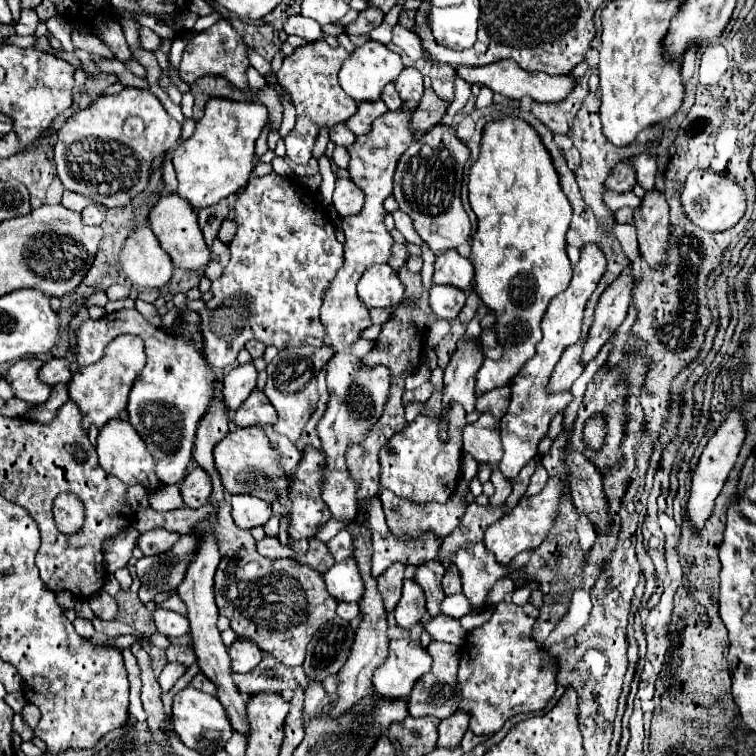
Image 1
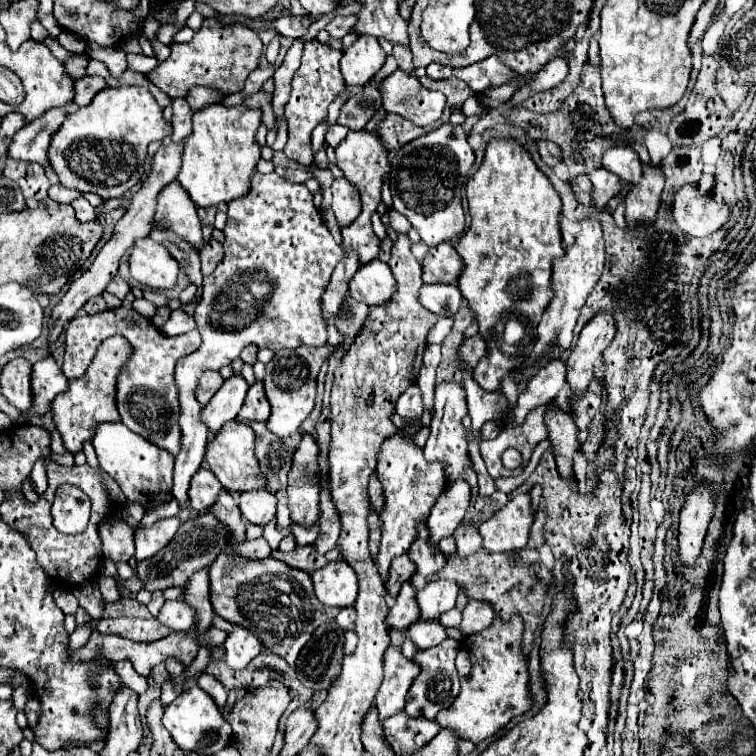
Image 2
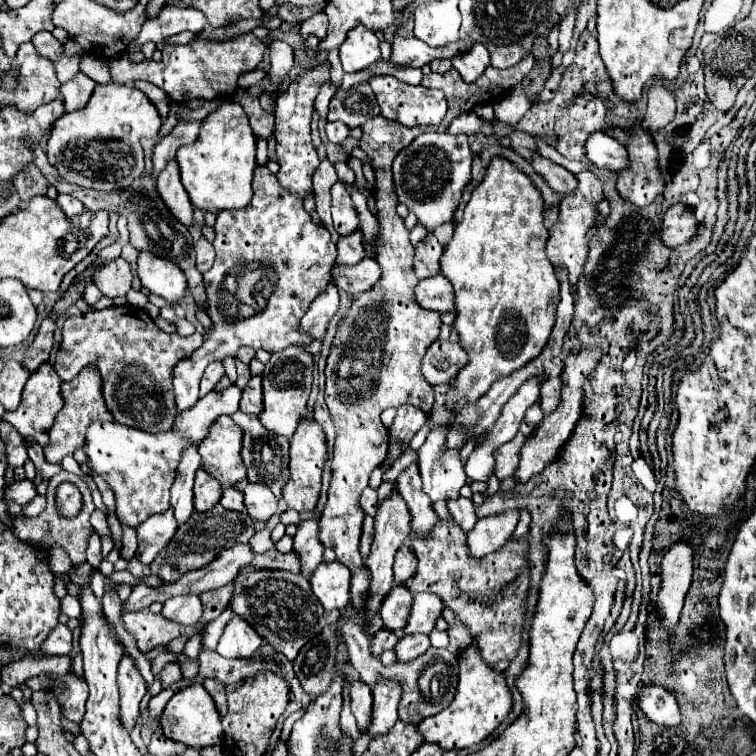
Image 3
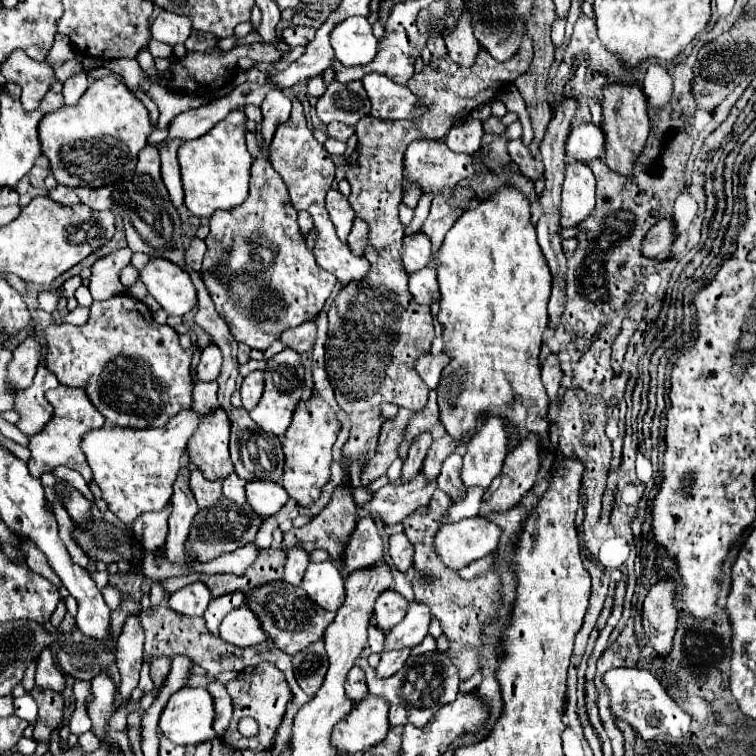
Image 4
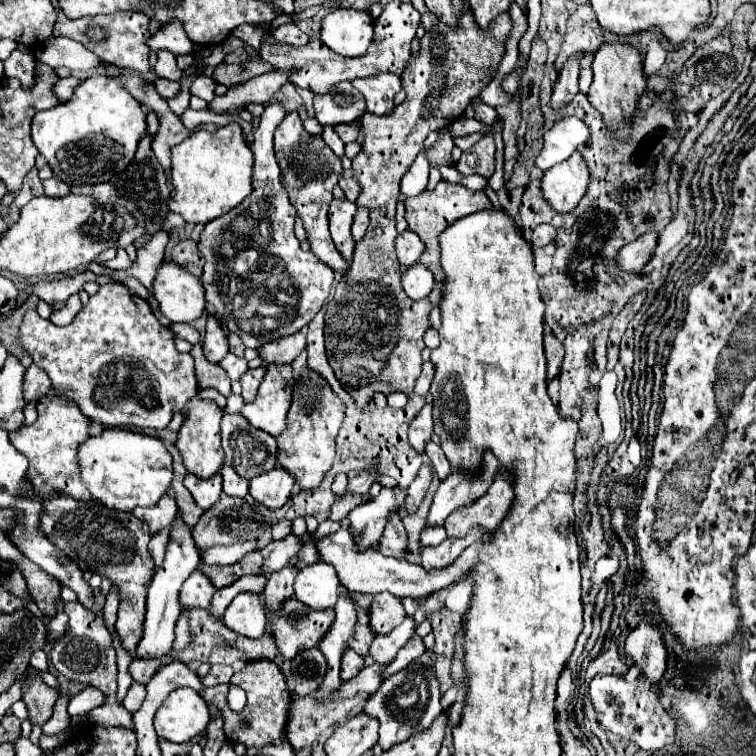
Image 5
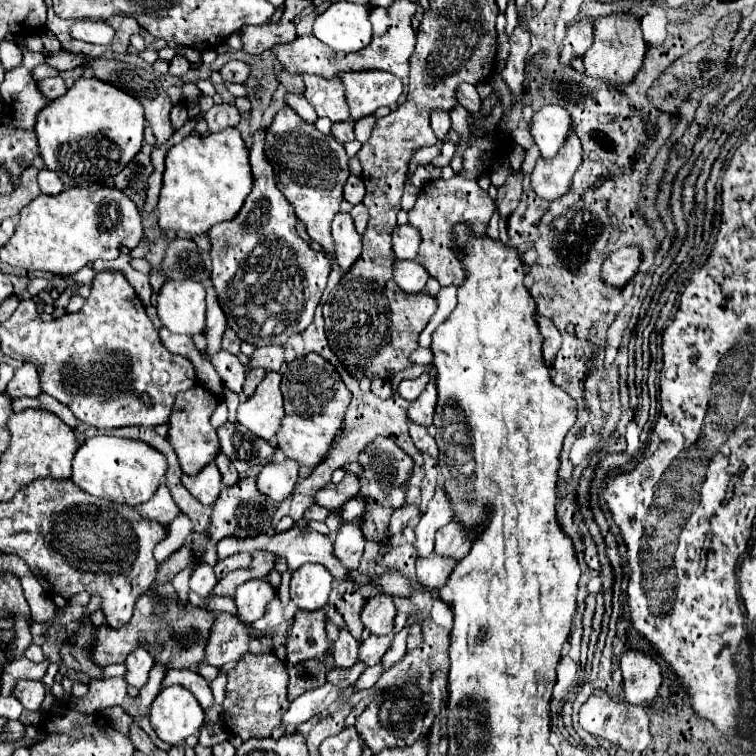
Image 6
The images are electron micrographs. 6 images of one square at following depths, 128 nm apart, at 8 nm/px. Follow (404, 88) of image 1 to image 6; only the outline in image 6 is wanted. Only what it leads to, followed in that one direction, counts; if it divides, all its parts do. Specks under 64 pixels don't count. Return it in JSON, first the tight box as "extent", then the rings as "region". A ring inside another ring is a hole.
{"extent":[338,70,402,120],"region":[[[384,70],[344,72],[338,78],[342,80],[352,120],[374,114],[380,106],[394,106],[402,94],[402,80]]]}

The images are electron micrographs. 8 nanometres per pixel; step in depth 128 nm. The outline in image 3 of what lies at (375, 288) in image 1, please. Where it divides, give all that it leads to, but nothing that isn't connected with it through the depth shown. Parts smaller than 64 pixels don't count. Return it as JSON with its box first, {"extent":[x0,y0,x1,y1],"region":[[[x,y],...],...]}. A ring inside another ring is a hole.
{"extent":[332,256,380,296],"region":[[[366,256],[358,264],[332,264],[332,276],[338,288],[346,290],[350,296],[366,292],[380,278],[380,266],[374,258]]]}

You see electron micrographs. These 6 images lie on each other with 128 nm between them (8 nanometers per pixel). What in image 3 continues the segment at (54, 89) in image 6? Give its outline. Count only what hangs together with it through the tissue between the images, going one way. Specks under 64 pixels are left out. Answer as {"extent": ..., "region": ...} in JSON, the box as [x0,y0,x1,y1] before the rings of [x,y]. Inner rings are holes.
{"extent":[60,72,96,112],"region":[[[78,72],[76,80],[66,82],[66,90],[64,90],[64,86],[60,86],[60,94],[62,94],[66,110],[70,112],[70,110],[84,108],[84,104],[90,98],[90,90],[94,90],[94,86],[96,86],[96,82],[88,80],[88,76],[84,72]],[[84,88],[88,88],[88,90],[84,92]]]}

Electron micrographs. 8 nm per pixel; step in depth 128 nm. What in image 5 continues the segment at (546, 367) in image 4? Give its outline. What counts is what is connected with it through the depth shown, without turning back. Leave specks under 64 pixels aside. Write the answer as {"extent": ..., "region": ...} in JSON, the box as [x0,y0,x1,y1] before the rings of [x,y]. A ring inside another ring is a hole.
{"extent":[544,334,564,380],"region":[[[544,334],[544,350],[548,358],[548,380],[560,374],[560,364],[564,358],[564,346],[554,334]]]}

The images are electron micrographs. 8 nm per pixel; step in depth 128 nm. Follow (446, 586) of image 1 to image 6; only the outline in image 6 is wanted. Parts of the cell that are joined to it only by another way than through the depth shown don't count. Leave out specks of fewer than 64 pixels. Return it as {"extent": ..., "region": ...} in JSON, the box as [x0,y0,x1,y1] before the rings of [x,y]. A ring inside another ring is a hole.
{"extent":[358,634,394,666],"region":[[[370,634],[366,640],[360,642],[360,648],[358,648],[358,660],[366,666],[374,666],[380,662],[380,658],[384,656],[384,652],[390,648],[390,642],[392,642],[394,634],[388,634],[388,636],[374,636]]]}

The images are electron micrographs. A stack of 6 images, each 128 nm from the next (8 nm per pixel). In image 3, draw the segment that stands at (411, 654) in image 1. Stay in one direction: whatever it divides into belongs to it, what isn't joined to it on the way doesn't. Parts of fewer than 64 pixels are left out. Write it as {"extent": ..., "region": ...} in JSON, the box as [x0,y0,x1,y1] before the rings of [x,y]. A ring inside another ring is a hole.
{"extent":[364,680,400,738],"region":[[[380,680],[380,684],[376,684],[372,690],[372,696],[374,696],[372,720],[370,720],[370,726],[364,734],[368,734],[370,738],[376,738],[376,736],[388,734],[388,730],[398,720],[396,708],[400,702],[400,688],[394,682]]]}

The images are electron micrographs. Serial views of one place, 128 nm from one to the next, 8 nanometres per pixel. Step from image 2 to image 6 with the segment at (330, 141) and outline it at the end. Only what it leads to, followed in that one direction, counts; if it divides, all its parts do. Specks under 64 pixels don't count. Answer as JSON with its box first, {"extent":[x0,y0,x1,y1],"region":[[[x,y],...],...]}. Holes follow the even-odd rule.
{"extent":[330,120,354,144],"region":[[[352,120],[336,122],[336,124],[332,124],[330,132],[332,132],[332,136],[334,136],[340,144],[352,142],[352,140],[354,140],[354,122],[352,122]]]}

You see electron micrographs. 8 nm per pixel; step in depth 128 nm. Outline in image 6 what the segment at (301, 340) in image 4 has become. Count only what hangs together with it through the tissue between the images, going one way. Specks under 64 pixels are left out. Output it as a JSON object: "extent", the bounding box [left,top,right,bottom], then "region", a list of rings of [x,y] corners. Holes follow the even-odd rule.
{"extent":[246,346,284,372],"region":[[[262,346],[254,350],[246,368],[266,368],[266,370],[278,372],[282,366],[284,366],[284,348],[282,346]]]}

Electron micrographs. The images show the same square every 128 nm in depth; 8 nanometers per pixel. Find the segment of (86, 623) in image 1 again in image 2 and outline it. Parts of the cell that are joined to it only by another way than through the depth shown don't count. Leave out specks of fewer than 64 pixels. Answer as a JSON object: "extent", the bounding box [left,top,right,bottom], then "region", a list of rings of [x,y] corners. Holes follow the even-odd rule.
{"extent":[70,624,92,650],"region":[[[88,624],[78,626],[78,628],[70,634],[70,650],[78,650],[78,648],[82,648],[82,646],[88,642],[90,634],[92,634],[92,630],[90,630]]]}

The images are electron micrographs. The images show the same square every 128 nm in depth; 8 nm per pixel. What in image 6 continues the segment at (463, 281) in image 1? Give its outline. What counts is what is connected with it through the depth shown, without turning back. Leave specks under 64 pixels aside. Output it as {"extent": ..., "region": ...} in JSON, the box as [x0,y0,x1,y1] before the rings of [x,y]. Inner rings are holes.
{"extent":[392,226,420,260],"region":[[[396,226],[392,232],[392,250],[400,260],[414,260],[420,248],[420,232],[410,226]]]}

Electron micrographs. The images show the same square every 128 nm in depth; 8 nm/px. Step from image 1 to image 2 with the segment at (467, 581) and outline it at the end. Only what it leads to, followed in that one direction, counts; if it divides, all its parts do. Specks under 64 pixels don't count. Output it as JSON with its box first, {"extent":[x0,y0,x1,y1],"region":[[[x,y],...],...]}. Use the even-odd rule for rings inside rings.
{"extent":[454,524,480,554],"region":[[[460,524],[454,530],[454,538],[456,538],[456,548],[460,554],[472,554],[480,548],[480,534],[470,524]]]}

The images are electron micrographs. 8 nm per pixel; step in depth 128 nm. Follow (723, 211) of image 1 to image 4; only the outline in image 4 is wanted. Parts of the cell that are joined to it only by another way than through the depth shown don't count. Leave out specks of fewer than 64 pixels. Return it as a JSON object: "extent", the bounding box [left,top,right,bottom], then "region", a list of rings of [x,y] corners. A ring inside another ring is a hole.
{"extent":[642,220,674,258],"region":[[[660,220],[656,222],[648,234],[642,240],[642,256],[644,258],[656,258],[658,254],[666,252],[672,248],[674,242],[674,226],[672,220]]]}

